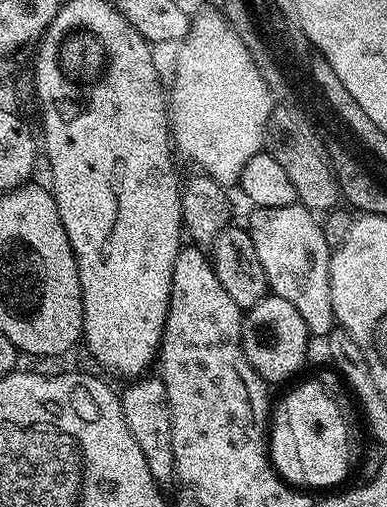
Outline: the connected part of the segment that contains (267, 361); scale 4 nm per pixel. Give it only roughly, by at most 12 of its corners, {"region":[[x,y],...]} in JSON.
{"region":[[270,293],[243,316],[247,361],[265,382],[292,376],[310,334]]}

